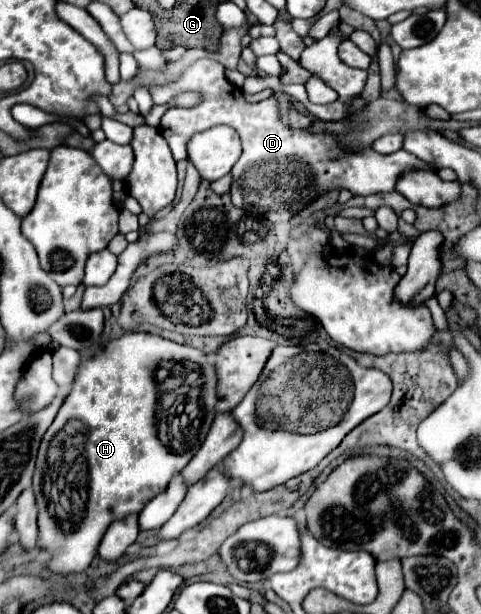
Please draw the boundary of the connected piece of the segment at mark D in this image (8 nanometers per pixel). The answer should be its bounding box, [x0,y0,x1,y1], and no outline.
[151,59,435,223]

